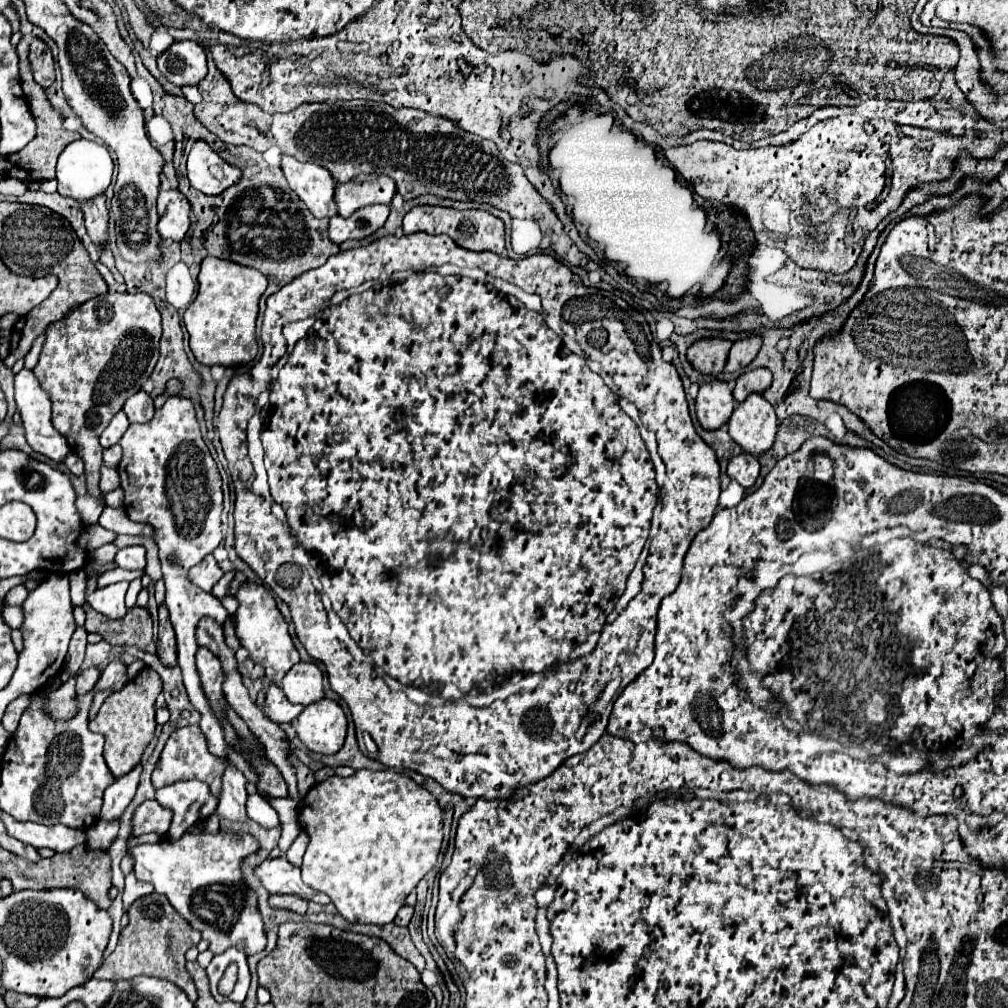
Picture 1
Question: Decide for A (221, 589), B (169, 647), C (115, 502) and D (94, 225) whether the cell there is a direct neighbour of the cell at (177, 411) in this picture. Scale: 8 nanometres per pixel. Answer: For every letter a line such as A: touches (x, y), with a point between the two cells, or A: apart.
A: touches (215, 596)
B: touches (174, 631)
C: touches (124, 496)
D: apart

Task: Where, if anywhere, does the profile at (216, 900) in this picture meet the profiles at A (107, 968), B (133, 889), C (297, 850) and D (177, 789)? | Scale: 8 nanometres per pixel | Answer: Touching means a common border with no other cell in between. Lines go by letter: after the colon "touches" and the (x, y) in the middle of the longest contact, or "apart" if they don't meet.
A: touches (179, 913)
B: touches (142, 880)
C: apart
D: touches (177, 839)

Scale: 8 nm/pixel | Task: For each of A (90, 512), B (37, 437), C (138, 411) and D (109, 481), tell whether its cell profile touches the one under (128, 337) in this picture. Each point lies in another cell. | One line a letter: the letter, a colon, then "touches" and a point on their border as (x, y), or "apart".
A: touches (95, 497)
B: touches (50, 411)
C: touches (129, 397)
D: touches (99, 481)

